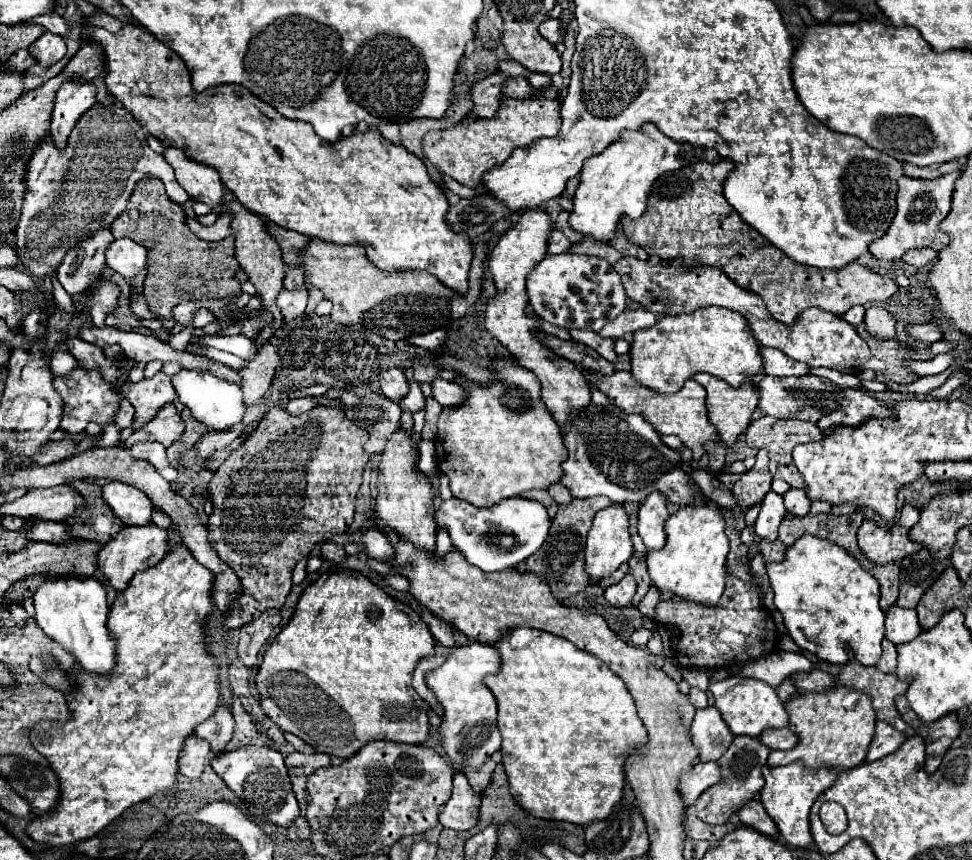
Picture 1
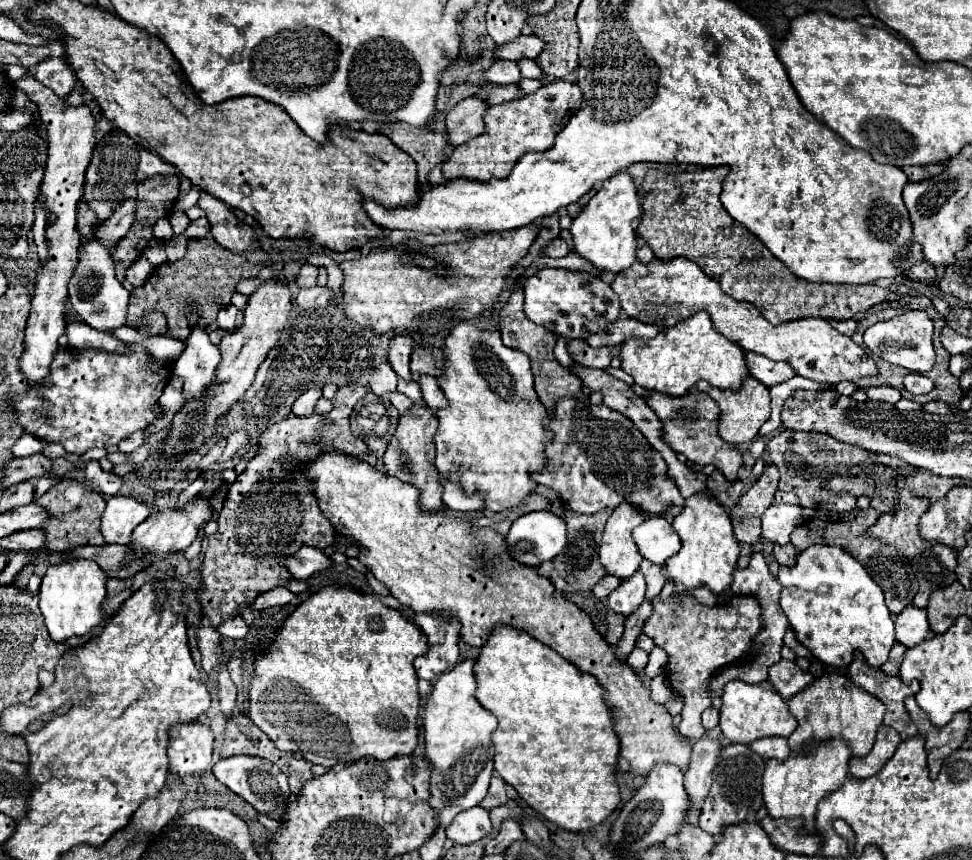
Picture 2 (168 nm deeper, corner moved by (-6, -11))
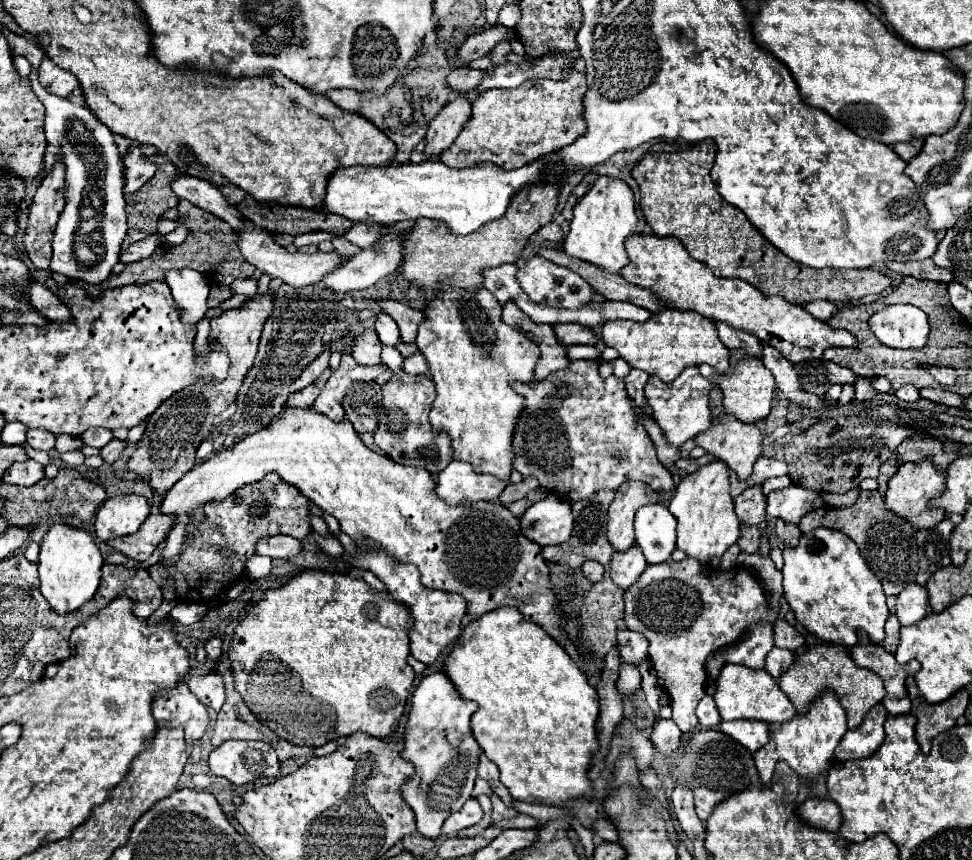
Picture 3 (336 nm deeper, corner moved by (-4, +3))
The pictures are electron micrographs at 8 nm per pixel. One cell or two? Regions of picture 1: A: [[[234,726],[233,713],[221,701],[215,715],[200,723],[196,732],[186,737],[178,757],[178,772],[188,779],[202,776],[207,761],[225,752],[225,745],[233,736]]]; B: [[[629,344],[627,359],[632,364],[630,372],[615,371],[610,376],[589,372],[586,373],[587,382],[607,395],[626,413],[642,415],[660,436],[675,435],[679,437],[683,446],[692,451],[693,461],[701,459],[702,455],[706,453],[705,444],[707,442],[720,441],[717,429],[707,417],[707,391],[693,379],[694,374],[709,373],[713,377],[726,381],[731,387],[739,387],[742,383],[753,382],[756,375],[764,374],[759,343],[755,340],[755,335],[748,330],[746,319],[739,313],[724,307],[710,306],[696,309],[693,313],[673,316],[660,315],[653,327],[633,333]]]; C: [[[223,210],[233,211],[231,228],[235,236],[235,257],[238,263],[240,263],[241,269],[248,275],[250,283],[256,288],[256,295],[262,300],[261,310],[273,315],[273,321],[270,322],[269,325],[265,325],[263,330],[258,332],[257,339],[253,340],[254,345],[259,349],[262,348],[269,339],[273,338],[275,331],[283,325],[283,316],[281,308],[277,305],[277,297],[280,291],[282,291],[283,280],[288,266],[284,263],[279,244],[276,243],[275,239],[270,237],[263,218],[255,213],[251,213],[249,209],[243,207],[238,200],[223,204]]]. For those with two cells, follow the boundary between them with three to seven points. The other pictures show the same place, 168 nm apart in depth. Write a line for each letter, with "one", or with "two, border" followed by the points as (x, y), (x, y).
A: two, border (195, 734), (209, 744), (213, 755)
B: two, border (630, 371), (631, 375), (639, 383), (662, 393), (676, 392), (689, 378), (692, 378)
C: one

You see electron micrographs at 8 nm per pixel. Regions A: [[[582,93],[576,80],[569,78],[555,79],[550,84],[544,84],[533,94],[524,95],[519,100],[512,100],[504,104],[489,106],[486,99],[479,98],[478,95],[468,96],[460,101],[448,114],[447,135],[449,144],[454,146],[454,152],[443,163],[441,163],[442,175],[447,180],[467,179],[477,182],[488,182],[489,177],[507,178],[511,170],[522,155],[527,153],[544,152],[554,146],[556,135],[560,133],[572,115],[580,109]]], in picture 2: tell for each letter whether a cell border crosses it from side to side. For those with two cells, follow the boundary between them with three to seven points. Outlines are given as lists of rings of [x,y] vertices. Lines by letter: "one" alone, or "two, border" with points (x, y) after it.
A: two, border (489, 106), (484, 113), (483, 132), (454, 146)

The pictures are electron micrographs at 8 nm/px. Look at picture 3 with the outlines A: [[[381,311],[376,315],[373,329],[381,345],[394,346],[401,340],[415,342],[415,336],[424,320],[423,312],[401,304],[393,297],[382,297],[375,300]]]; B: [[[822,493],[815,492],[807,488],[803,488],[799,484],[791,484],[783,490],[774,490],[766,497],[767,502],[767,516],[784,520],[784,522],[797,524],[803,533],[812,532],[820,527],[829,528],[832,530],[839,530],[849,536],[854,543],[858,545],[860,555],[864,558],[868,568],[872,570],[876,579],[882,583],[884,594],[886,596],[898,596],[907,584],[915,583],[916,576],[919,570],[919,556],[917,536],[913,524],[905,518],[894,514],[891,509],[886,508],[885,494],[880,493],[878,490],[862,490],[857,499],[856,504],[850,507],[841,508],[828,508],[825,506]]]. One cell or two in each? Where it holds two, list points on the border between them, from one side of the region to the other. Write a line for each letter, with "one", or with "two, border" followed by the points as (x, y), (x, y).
A: two, border (381, 311), (384, 311), (395, 323), (401, 338)
B: two, border (825, 506), (813, 509), (799, 523)

